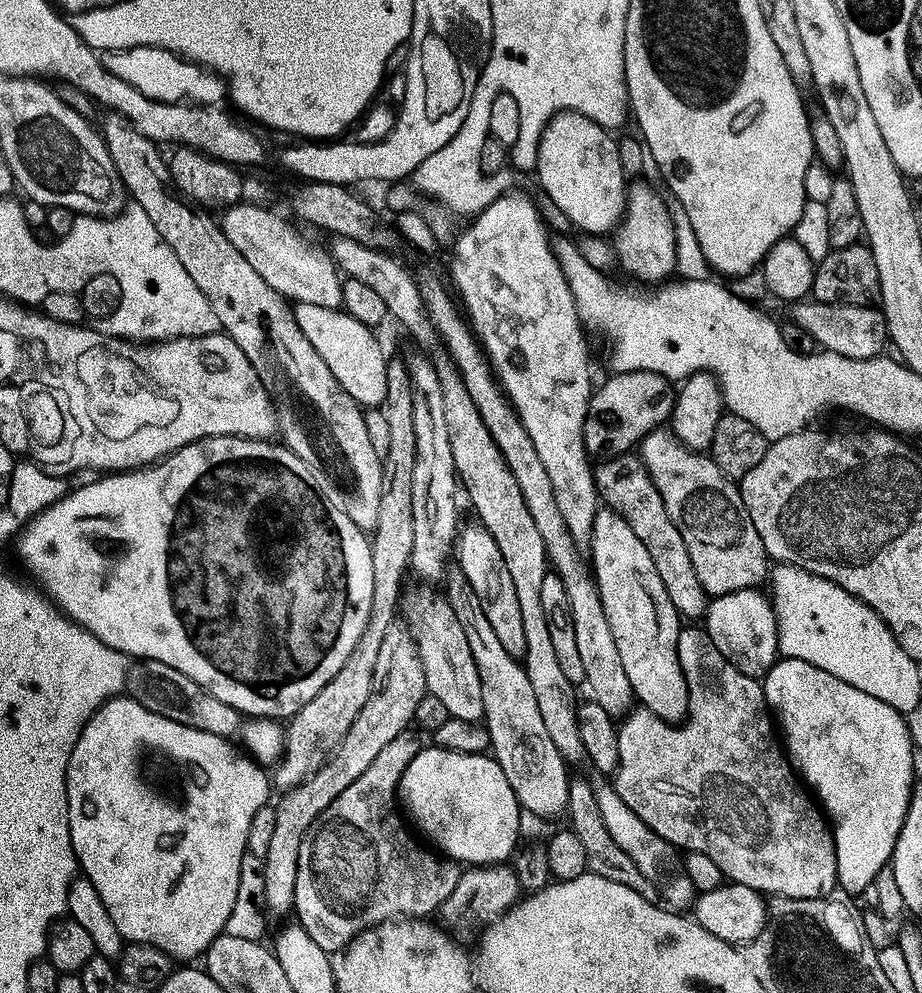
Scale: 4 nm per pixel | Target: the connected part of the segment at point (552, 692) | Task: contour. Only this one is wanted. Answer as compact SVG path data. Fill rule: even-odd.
M436 370L440 385L442 386L442 406L446 410L446 430L450 434L450 450L454 454L454 466L459 483L468 491L468 496L472 499L472 508L477 512L479 523L498 542L498 550L502 550L502 558L506 570L510 570L510 578L514 581L514 591L518 594L518 607L522 609L522 627L526 633L526 650L522 657L522 663L526 674L530 678L530 687L534 690L534 699L538 701L538 711L542 713L542 723L546 725L546 730L550 738L554 741L554 746L558 746L558 754L563 757L569 755L568 752L583 753L582 734L578 734L578 714L576 706L578 703L577 685L566 678L562 671L558 657L554 655L554 645L550 639L550 630L546 626L546 614L542 611L542 578L550 570L546 546L542 542L542 534L538 534L538 526L534 526L534 518L530 518L530 510L522 498L522 490L518 490L518 482L514 474L509 470L508 464L502 458L486 422L482 422L482 414L478 412L478 406L474 406L474 398L466 390L459 372L456 370Z

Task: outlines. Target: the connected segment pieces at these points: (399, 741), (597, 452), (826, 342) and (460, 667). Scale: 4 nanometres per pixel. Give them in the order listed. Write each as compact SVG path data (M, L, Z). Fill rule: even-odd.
M409 730L393 738L378 753L378 758L374 758L376 764L370 762L370 766L366 766L366 770L362 770L362 774L358 774L358 778L354 778L346 790L342 790L344 796L338 794L340 800L334 798L334 802L330 802L332 812L328 812L328 816L319 816L310 826L306 838L302 838L302 850L298 850L294 916L306 934L310 934L310 938L314 938L314 942L318 942L326 953L343 953L360 933L387 925L387 920L428 918L424 916L439 910L446 898L454 894L454 886L458 886L460 881L462 868L457 861L435 851L427 852L404 829L402 820L392 820L392 816L384 812L384 808L398 808L400 779L406 766L410 766L412 759L420 753L422 741L414 732Z
M617 372L609 377L593 391L584 423L584 448L597 461L631 453L646 434L669 423L676 404L667 376L656 372Z
M811 298L793 303L792 320L826 352L855 360L869 360L889 347L886 318L879 307L870 304L827 304ZM885 347L885 348L884 348Z
M428 590L420 592L409 600L402 616L426 674L427 693L446 706L451 719L465 720L471 724L483 721L482 682L478 682L478 666L474 666L474 654L470 654L470 642L466 642L462 622L458 622L447 599L443 595L435 596Z

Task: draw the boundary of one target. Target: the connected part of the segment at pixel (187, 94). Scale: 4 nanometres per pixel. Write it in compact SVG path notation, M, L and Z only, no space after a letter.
M132 47L124 50L105 50L101 53L101 64L115 77L134 86L144 97L165 104L183 103L184 101L198 106L214 106L228 92L223 77L217 73L201 68L200 65L160 47Z

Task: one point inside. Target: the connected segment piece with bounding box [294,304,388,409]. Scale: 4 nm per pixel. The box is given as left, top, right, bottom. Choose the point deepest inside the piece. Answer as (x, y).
(350, 348)

